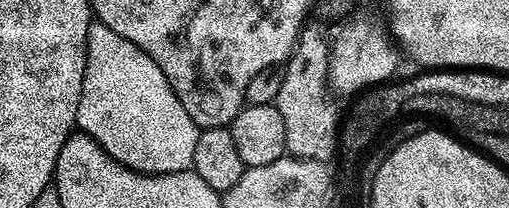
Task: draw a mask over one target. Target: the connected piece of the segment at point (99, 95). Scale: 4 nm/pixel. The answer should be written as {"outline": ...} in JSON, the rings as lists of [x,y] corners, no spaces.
{"outline":[[[92,22],[87,38],[87,68],[85,81],[81,85],[81,105],[77,105],[76,128],[89,136],[105,153],[127,167],[130,171],[140,171],[143,175],[164,175],[178,171],[192,170],[193,153],[201,128],[185,113],[185,105],[173,93],[165,73],[133,41],[125,41],[121,33],[113,33],[103,23]]]}

